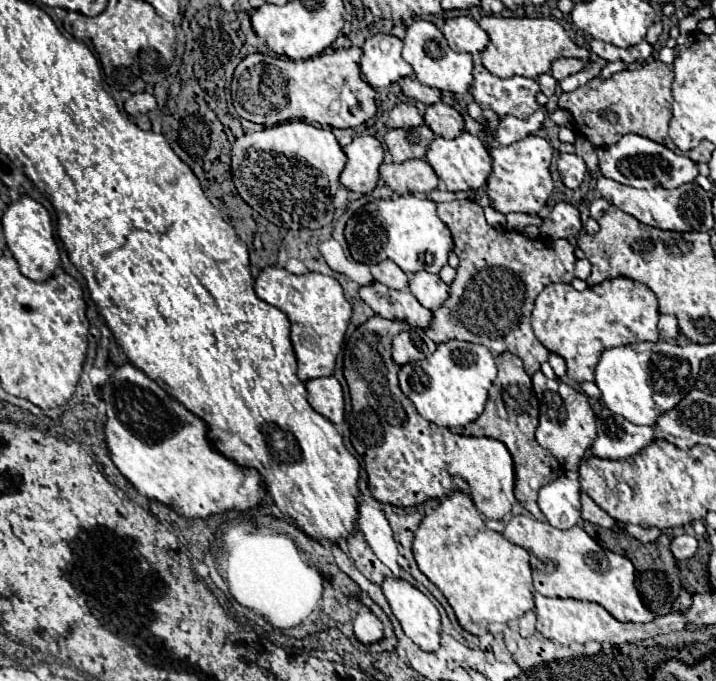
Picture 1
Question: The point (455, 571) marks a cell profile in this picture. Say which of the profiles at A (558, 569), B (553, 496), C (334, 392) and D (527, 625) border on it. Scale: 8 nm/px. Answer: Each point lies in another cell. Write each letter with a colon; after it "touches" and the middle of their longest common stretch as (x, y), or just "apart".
A: touches (528, 557)
B: apart
C: apart
D: touches (523, 614)

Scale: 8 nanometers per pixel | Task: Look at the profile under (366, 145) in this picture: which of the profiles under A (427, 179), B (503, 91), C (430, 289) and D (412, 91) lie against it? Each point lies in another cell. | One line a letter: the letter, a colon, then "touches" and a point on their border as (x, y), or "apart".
A: touches (379, 172)
B: apart
C: apart
D: apart

